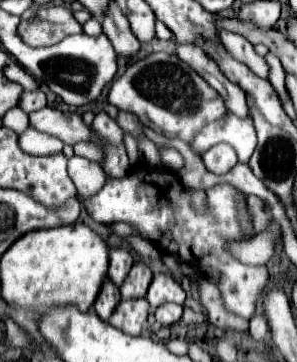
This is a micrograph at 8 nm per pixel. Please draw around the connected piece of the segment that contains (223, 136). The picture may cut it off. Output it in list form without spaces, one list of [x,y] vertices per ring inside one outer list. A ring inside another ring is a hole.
[[[229,111],[225,113],[225,117],[207,123],[203,129],[199,129],[189,145],[195,155],[203,155],[207,149],[211,149],[217,143],[229,143],[237,151],[241,161],[247,163],[257,145],[253,119],[239,117]]]

